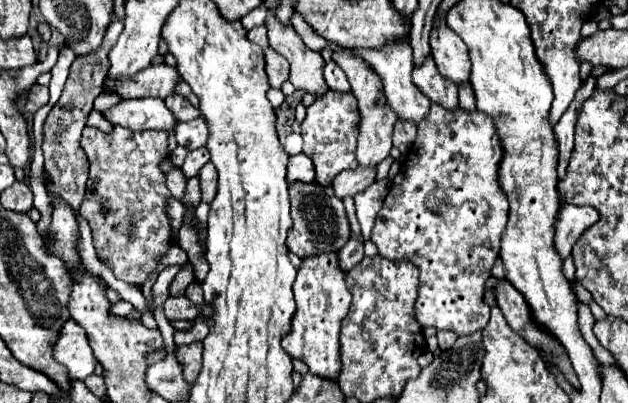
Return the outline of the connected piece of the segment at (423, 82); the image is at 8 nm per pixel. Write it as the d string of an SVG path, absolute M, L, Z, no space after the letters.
M426 56L426 60L420 66L414 66L412 80L426 94L432 102L448 106L448 110L454 110L458 106L458 86L450 80L444 80L432 62L432 56Z

